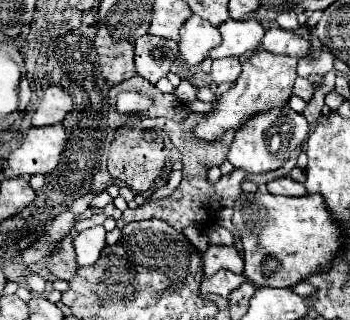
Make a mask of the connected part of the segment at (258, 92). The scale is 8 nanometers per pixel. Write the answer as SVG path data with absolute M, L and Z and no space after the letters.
M264 50L254 52L252 58L246 60L236 84L228 92L224 92L220 98L214 98L210 102L212 110L208 114L204 114L204 118L194 126L192 138L214 142L214 140L222 138L222 134L226 130L238 130L238 126L246 124L250 118L254 118L260 112L286 106L292 96L292 86L296 80L296 64L298 64L298 58L276 56L276 54L268 54Z

